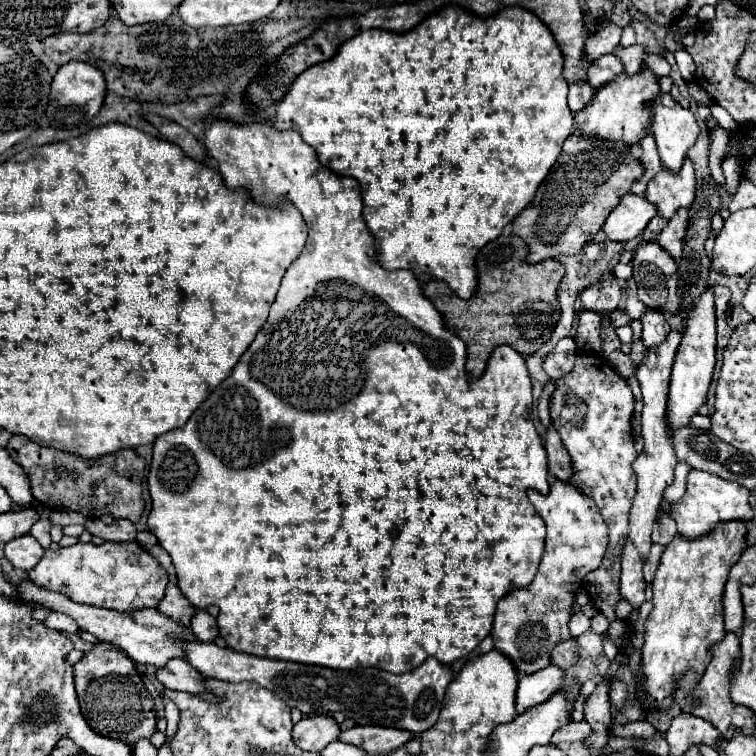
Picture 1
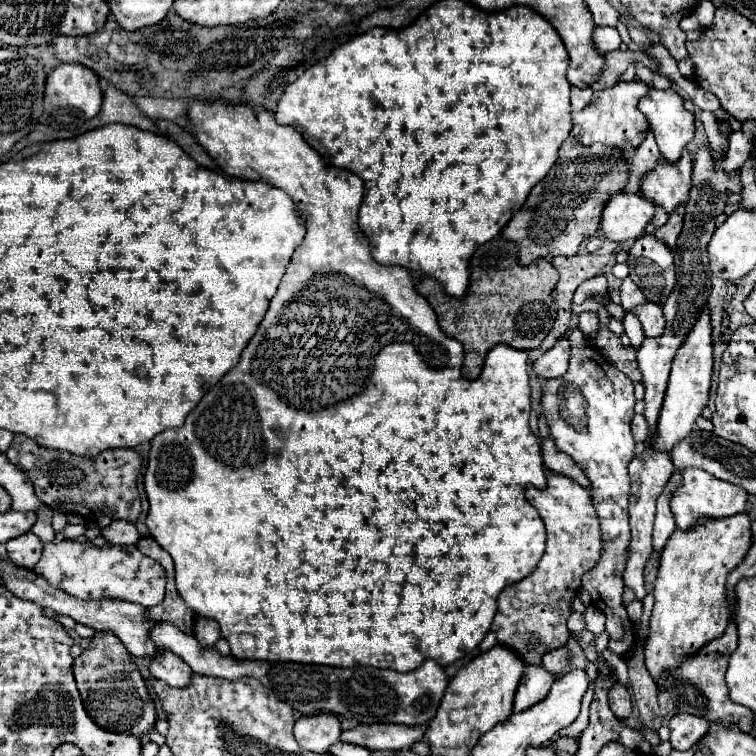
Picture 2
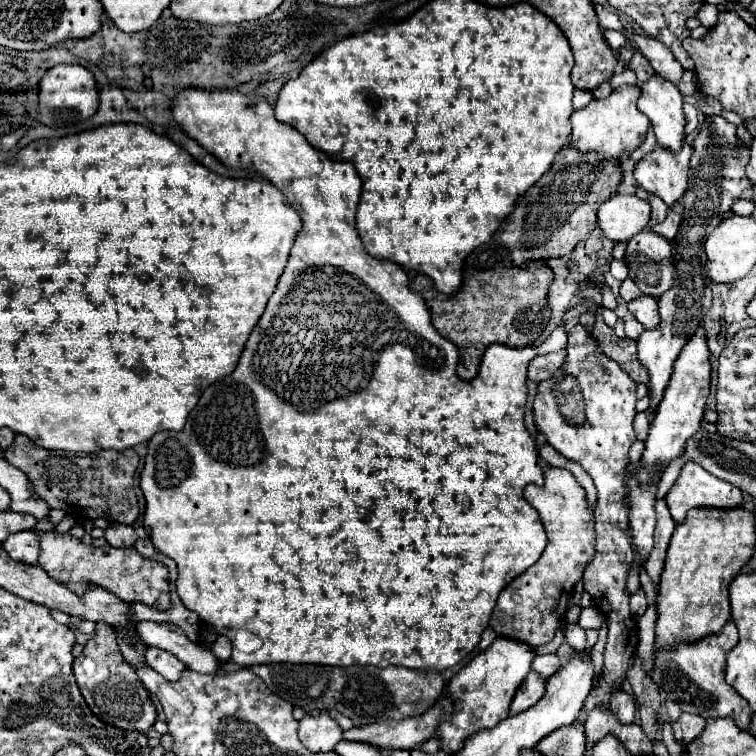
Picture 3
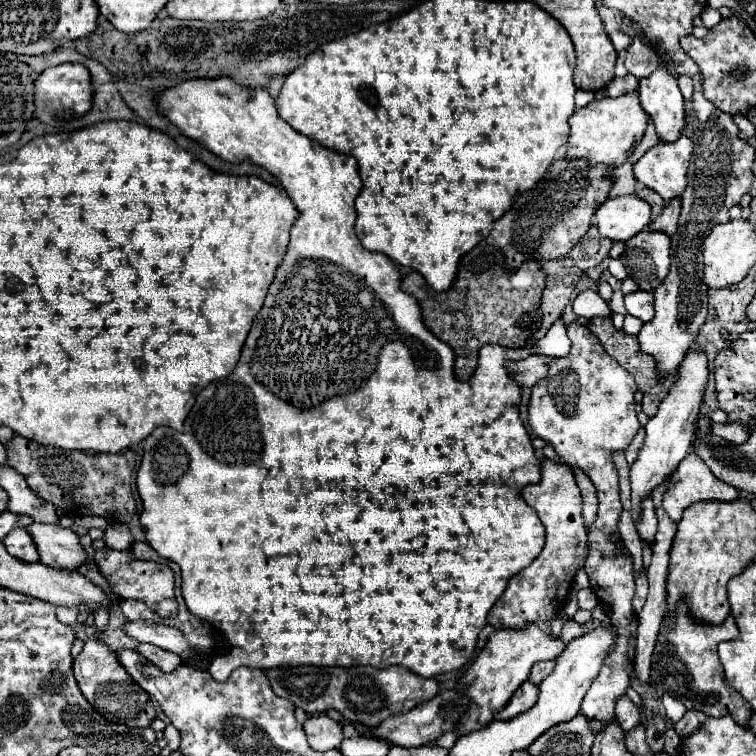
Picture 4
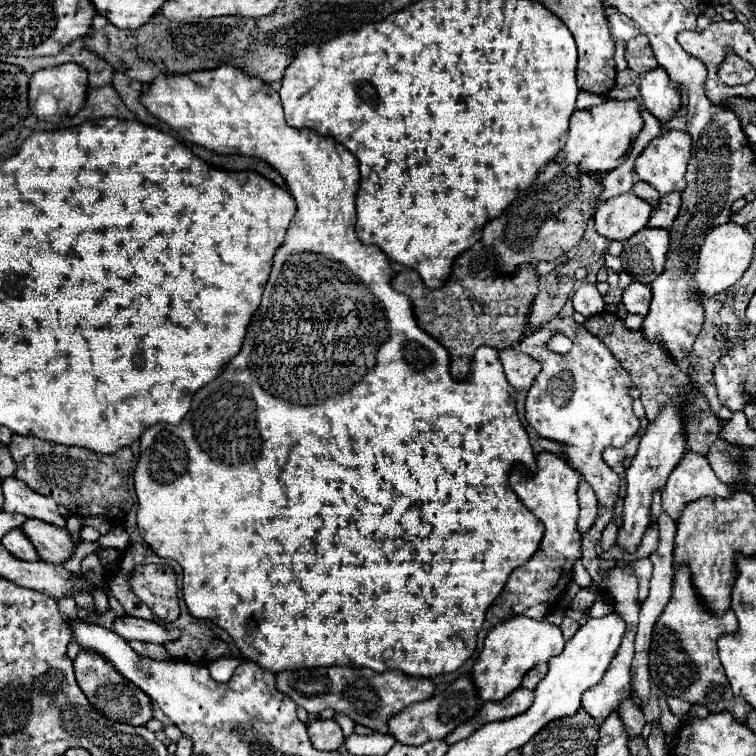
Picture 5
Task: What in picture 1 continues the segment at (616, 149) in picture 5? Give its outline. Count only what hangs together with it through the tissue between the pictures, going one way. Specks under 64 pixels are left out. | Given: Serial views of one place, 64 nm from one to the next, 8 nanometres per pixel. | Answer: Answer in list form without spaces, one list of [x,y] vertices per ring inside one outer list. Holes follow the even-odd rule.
[[[644,68],[634,76],[620,74],[616,80],[606,84],[604,88],[596,90],[592,102],[582,110],[574,114],[576,130],[582,132],[584,138],[600,138],[600,140],[612,140],[612,142],[626,142],[628,146],[638,144],[646,134],[650,134],[650,114],[644,110],[644,102],[648,96],[658,96],[660,86],[656,82],[656,76]]]

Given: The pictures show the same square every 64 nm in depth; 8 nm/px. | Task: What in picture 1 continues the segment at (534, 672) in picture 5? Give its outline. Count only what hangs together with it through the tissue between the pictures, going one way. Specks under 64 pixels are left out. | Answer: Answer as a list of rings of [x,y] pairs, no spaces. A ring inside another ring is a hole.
[[[570,638],[566,640],[564,644],[558,644],[554,650],[552,650],[552,656],[550,656],[550,662],[562,670],[570,668],[572,664],[576,664],[578,660],[578,650],[576,650],[576,638]]]

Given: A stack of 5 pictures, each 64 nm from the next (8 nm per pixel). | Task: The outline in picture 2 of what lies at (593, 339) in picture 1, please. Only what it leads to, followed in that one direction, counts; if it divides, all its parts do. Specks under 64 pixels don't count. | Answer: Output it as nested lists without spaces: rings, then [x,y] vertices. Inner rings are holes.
[[[582,312],[578,328],[584,332],[584,336],[588,340],[594,339],[596,328],[598,328],[598,316],[596,316],[596,312]]]

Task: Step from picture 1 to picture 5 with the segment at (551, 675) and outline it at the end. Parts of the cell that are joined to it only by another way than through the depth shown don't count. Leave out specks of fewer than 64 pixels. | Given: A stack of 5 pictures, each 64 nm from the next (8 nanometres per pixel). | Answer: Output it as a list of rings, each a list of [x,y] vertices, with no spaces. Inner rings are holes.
[[[518,688],[512,694],[508,694],[504,700],[500,702],[486,702],[480,712],[466,724],[460,724],[454,732],[450,732],[446,736],[448,744],[456,744],[460,740],[470,738],[472,732],[476,732],[480,726],[484,726],[486,722],[494,722],[494,720],[506,720],[506,718],[514,718],[518,714],[522,714],[530,704],[534,702],[534,692],[532,690],[524,690]]]

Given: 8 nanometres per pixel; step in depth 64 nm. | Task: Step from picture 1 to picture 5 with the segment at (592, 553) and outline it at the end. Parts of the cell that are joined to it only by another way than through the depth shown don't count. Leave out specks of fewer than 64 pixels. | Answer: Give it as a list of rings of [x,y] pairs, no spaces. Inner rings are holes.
[[[552,452],[536,454],[536,472],[528,474],[524,472],[524,468],[518,466],[512,470],[510,474],[512,490],[518,494],[524,506],[544,522],[546,530],[538,552],[526,564],[522,564],[510,574],[502,594],[490,604],[486,612],[486,620],[490,624],[498,624],[500,620],[512,614],[542,620],[548,614],[550,606],[556,606],[556,602],[566,592],[572,580],[574,558],[580,556],[580,534],[576,530],[576,522],[578,522],[576,490],[580,478],[582,478],[580,472],[572,468],[564,456]]]

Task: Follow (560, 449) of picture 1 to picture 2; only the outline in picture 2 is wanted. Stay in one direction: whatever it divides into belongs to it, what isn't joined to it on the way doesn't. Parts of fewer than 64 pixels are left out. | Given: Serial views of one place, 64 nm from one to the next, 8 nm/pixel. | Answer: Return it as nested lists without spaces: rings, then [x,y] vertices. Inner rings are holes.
[[[546,438],[540,448],[542,448],[542,458],[544,458],[544,464],[548,466],[548,470],[552,470],[552,472],[556,472],[556,474],[570,476],[570,478],[576,480],[580,486],[592,488],[590,480],[584,476],[584,470],[580,470],[580,466],[578,466],[570,456],[564,456],[564,452],[556,450],[556,446],[552,444],[552,438]]]

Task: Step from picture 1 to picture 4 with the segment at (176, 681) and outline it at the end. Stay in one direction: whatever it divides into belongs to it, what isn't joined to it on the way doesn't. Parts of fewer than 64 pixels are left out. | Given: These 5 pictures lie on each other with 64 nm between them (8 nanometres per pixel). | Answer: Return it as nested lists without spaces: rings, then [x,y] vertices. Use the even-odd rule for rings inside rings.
[[[138,644],[138,654],[144,656],[146,660],[150,660],[152,664],[156,664],[164,672],[172,672],[182,660],[178,654],[162,650],[162,648],[154,646],[154,644]]]

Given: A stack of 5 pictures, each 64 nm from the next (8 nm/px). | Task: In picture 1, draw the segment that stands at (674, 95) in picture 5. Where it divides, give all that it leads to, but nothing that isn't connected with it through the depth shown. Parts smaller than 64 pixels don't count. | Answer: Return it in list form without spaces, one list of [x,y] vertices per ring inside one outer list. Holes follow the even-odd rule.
[[[662,92],[658,100],[646,104],[652,116],[652,134],[658,144],[660,158],[668,170],[680,170],[688,148],[700,132],[694,114],[682,108],[670,94]]]

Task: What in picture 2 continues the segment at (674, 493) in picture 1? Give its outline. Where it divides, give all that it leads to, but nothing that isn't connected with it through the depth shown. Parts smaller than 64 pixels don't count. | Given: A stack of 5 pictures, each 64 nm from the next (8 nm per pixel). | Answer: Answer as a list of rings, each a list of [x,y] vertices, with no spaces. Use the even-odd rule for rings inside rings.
[[[680,472],[674,474],[674,478],[670,478],[670,484],[664,488],[664,492],[658,496],[658,504],[656,504],[656,522],[654,522],[654,554],[662,554],[670,534],[674,532],[676,528],[676,522],[674,522],[674,516],[670,512],[670,494],[672,494],[672,488],[676,488],[676,484],[680,482]]]

